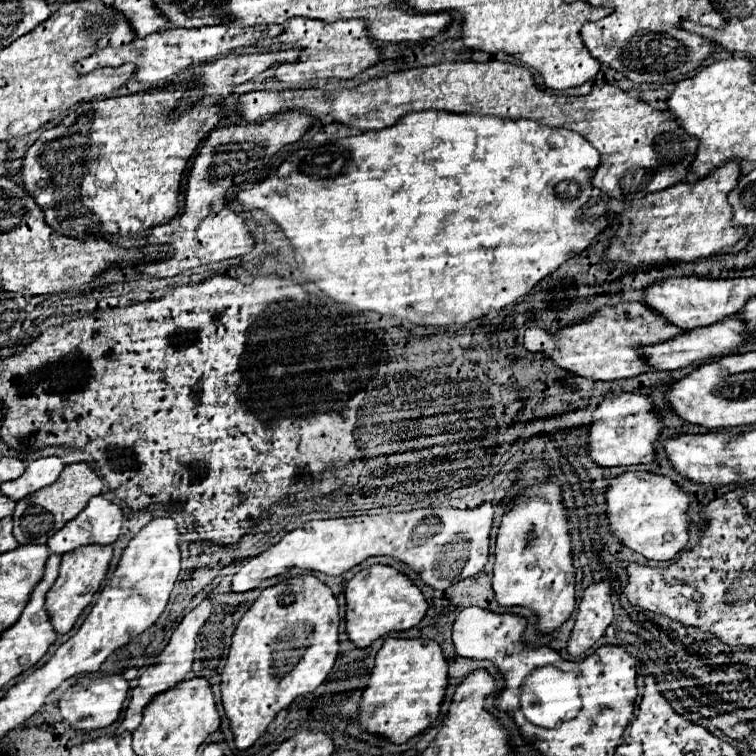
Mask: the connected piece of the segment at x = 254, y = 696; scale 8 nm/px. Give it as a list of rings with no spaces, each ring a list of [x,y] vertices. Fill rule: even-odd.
[[[313,575],[291,577],[261,591],[261,597],[243,615],[233,633],[231,651],[221,673],[221,701],[239,751],[249,749],[281,709],[287,709],[301,695],[313,693],[325,681],[337,659],[337,627],[337,599]],[[275,651],[283,651],[283,661],[291,651],[293,665],[281,677],[273,675]]]

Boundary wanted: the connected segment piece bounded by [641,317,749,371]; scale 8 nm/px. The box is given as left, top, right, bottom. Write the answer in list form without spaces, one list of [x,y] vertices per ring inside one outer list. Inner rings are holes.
[[[729,317],[729,319],[721,319],[721,323],[713,323],[709,327],[697,327],[697,331],[683,331],[681,335],[667,339],[665,343],[659,343],[657,347],[645,347],[645,351],[641,351],[641,355],[645,355],[645,359],[649,359],[649,365],[655,371],[673,371],[673,369],[687,367],[691,363],[701,363],[707,357],[731,353],[745,341],[749,341],[749,335],[745,333],[745,323],[739,317]]]

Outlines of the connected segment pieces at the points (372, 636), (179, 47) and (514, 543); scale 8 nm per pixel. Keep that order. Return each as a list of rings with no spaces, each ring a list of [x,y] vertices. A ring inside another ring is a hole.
[[[373,565],[359,571],[347,583],[345,599],[345,633],[347,639],[359,649],[369,647],[373,641],[387,633],[407,631],[415,627],[429,607],[423,593],[405,575],[387,565]]]
[[[215,25],[215,27],[199,27],[199,29],[181,29],[177,27],[175,33],[155,33],[157,37],[153,37],[153,41],[149,43],[149,37],[145,39],[145,45],[141,45],[141,49],[133,47],[133,45],[125,45],[121,49],[113,49],[113,47],[105,47],[85,59],[81,59],[77,63],[77,71],[79,73],[91,73],[95,67],[119,67],[123,63],[135,63],[137,65],[137,73],[135,79],[139,83],[147,83],[147,85],[159,85],[165,79],[181,73],[183,69],[197,65],[197,63],[205,63],[211,61],[219,55],[231,53],[237,47],[247,47],[257,43],[261,37],[277,37],[281,31],[285,29],[285,25],[269,25],[269,27],[247,27],[247,29],[235,29],[231,25]]]
[[[545,481],[541,485],[533,485],[533,487],[527,487],[521,491],[519,497],[515,497],[509,507],[507,507],[507,513],[503,515],[503,521],[501,521],[501,527],[499,527],[499,533],[497,533],[497,545],[495,545],[495,567],[493,567],[493,591],[495,591],[495,599],[501,607],[527,607],[535,613],[537,617],[537,633],[539,635],[547,635],[547,633],[553,633],[557,631],[571,615],[573,607],[575,607],[575,569],[573,569],[573,563],[571,563],[571,537],[569,537],[569,523],[567,523],[567,511],[561,503],[561,489],[555,481]]]

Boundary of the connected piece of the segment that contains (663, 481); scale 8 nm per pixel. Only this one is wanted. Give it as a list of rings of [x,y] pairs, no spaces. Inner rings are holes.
[[[627,471],[611,479],[605,491],[605,513],[609,519],[609,531],[617,541],[645,559],[671,561],[689,541],[689,497],[669,477],[655,473]]]

